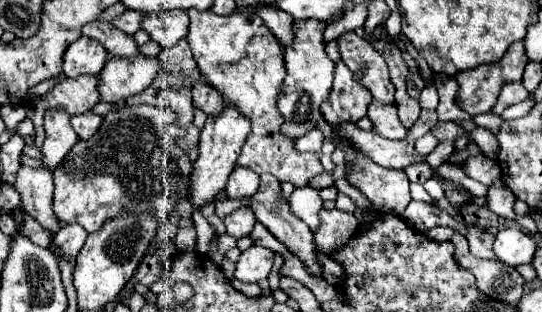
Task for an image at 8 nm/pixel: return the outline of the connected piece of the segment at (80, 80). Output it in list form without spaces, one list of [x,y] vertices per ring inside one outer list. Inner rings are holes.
[[[81,75],[77,79],[65,79],[57,83],[37,105],[27,107],[27,117],[33,121],[37,129],[35,147],[39,149],[43,143],[43,113],[49,107],[59,107],[69,111],[71,115],[81,115],[91,111],[101,101],[99,95],[99,77],[97,75]]]

